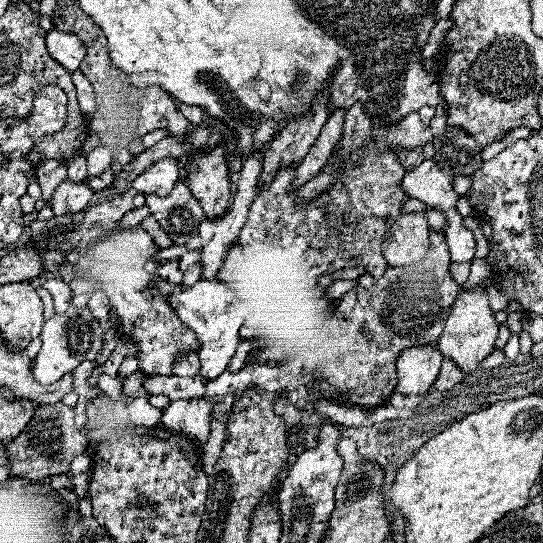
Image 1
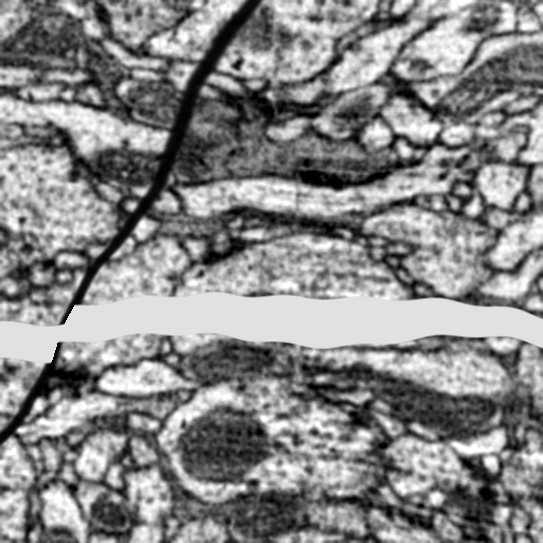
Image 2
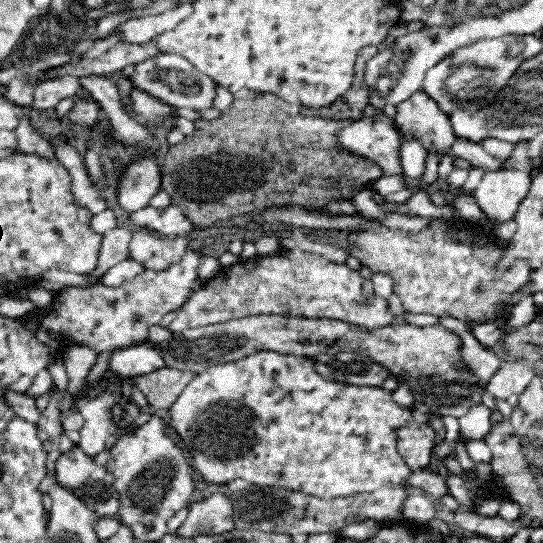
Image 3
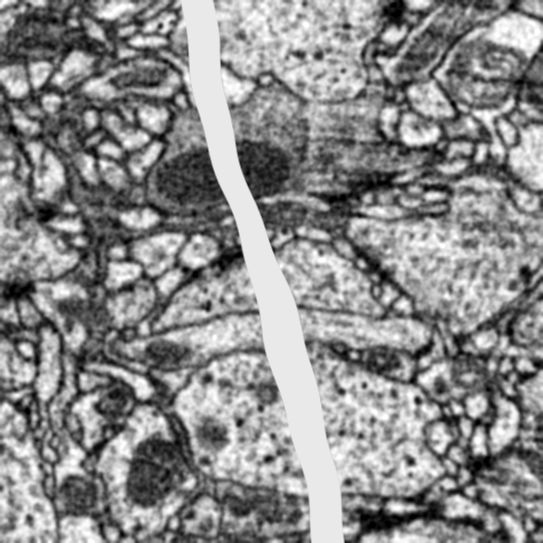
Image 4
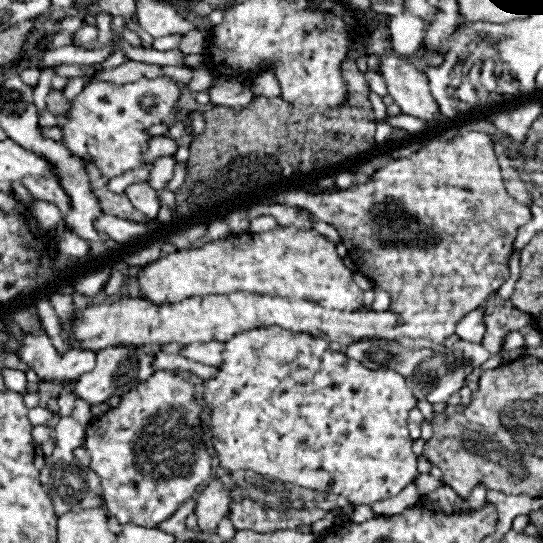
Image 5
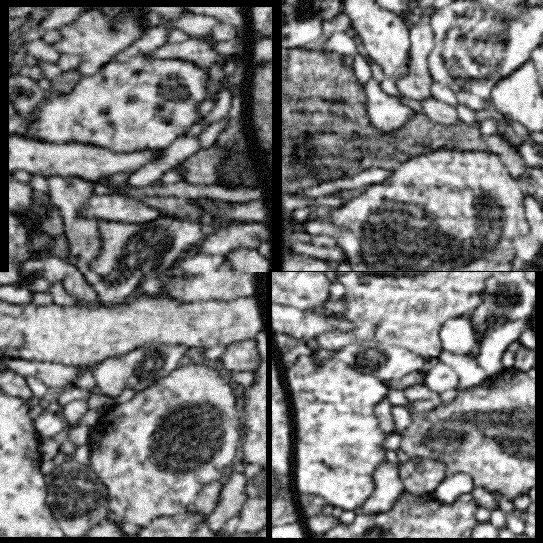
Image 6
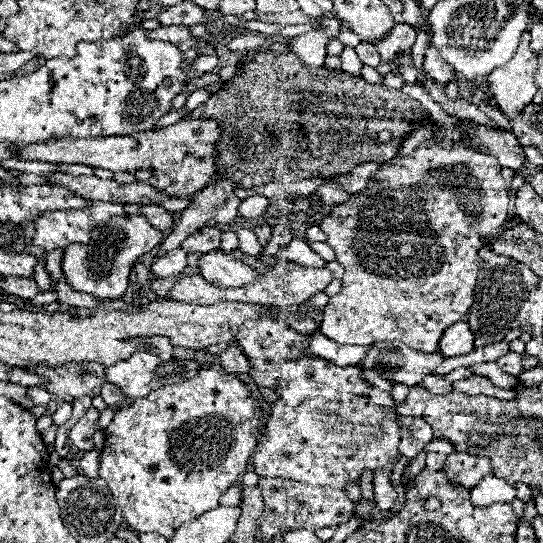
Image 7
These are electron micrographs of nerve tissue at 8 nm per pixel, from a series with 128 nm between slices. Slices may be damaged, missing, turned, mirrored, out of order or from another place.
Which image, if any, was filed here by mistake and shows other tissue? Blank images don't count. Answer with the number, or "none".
1

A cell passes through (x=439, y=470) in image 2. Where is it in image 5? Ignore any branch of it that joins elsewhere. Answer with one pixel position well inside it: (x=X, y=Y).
(x=416, y=420)

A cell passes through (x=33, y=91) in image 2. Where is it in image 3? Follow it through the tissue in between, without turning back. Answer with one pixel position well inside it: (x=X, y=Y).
(x=49, y=94)

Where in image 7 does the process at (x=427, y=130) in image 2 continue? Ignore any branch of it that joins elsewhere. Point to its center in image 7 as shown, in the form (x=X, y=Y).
(x=355, y=3)

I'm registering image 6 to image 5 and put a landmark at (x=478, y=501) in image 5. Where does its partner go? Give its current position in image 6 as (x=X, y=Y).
(x=459, y=506)

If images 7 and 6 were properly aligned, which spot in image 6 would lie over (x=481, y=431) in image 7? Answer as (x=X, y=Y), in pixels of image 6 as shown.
(x=446, y=423)

